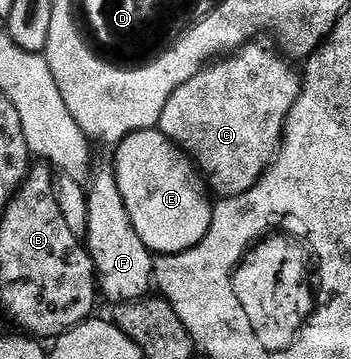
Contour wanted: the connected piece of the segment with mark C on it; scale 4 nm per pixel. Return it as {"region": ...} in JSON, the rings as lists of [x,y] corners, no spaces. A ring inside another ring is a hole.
{"region":[[[260,42],[245,44],[230,55],[213,61],[206,65],[201,71],[197,72],[197,74],[190,78],[184,85],[178,87],[176,93],[172,94],[167,105],[164,106],[164,111],[161,114],[160,122],[158,123],[159,131],[164,133],[168,139],[178,145],[178,147],[190,157],[195,163],[195,167],[202,172],[203,180],[206,181],[207,187],[217,197],[223,199],[246,193],[269,168],[269,164],[274,160],[274,157],[277,156],[278,148],[282,142],[283,126],[286,124],[287,116],[291,112],[292,106],[298,100],[299,90],[301,88],[301,75],[299,74],[299,71],[295,71],[288,64],[290,62],[285,57],[279,55],[273,47],[270,49],[258,43]]]}

